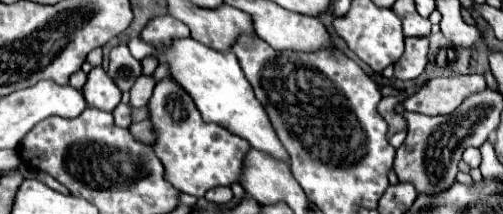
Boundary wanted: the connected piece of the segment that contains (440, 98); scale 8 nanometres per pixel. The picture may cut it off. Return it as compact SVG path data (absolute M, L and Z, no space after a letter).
M480 74L460 75L457 77L437 77L430 80L420 92L404 100L404 108L408 112L442 116L454 112L464 98L470 94L482 92L486 88L484 76Z

